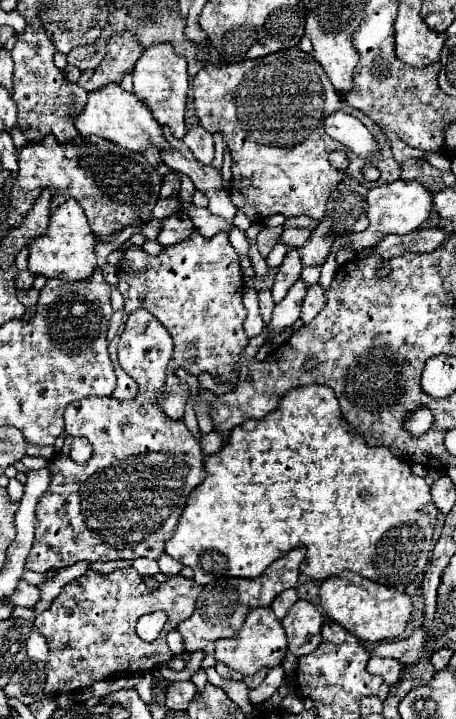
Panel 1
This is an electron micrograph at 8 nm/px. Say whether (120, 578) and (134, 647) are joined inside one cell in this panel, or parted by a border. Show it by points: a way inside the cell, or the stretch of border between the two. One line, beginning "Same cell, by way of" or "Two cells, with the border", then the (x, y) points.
Same cell, by way of (123, 603), (117, 638)

